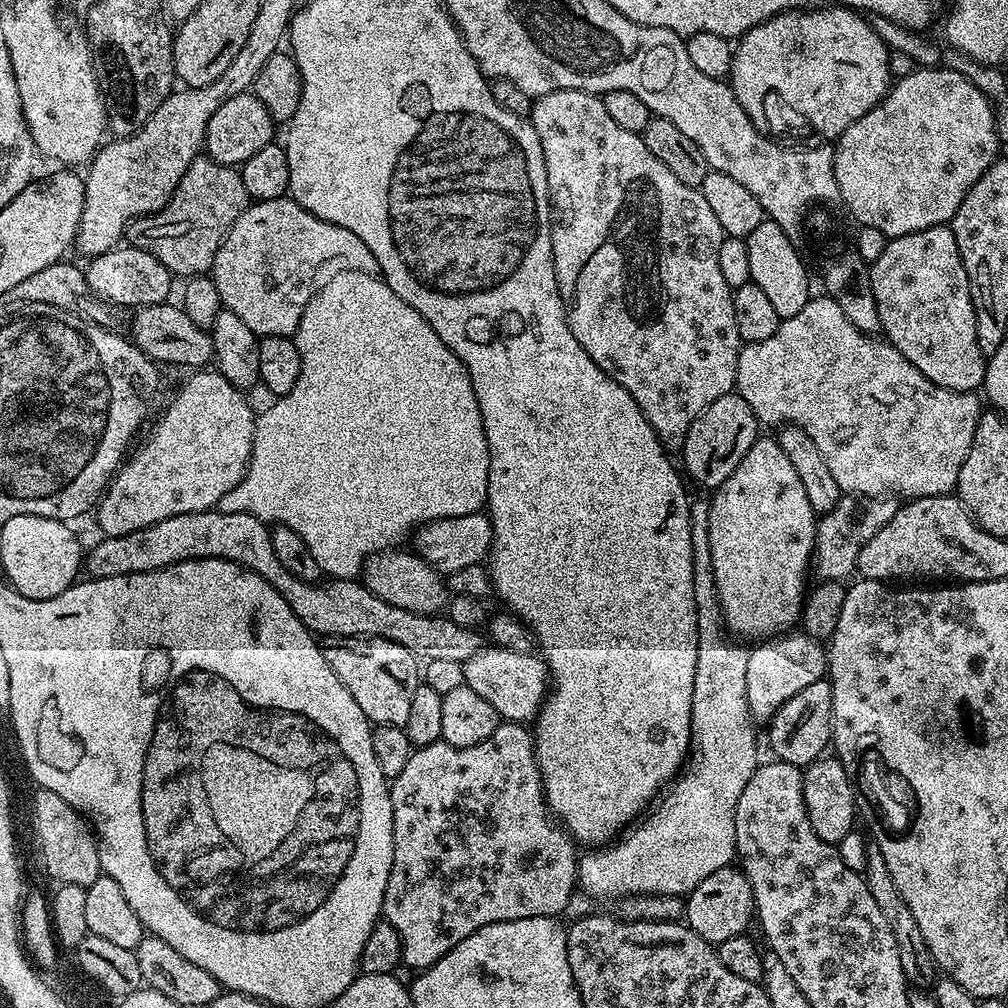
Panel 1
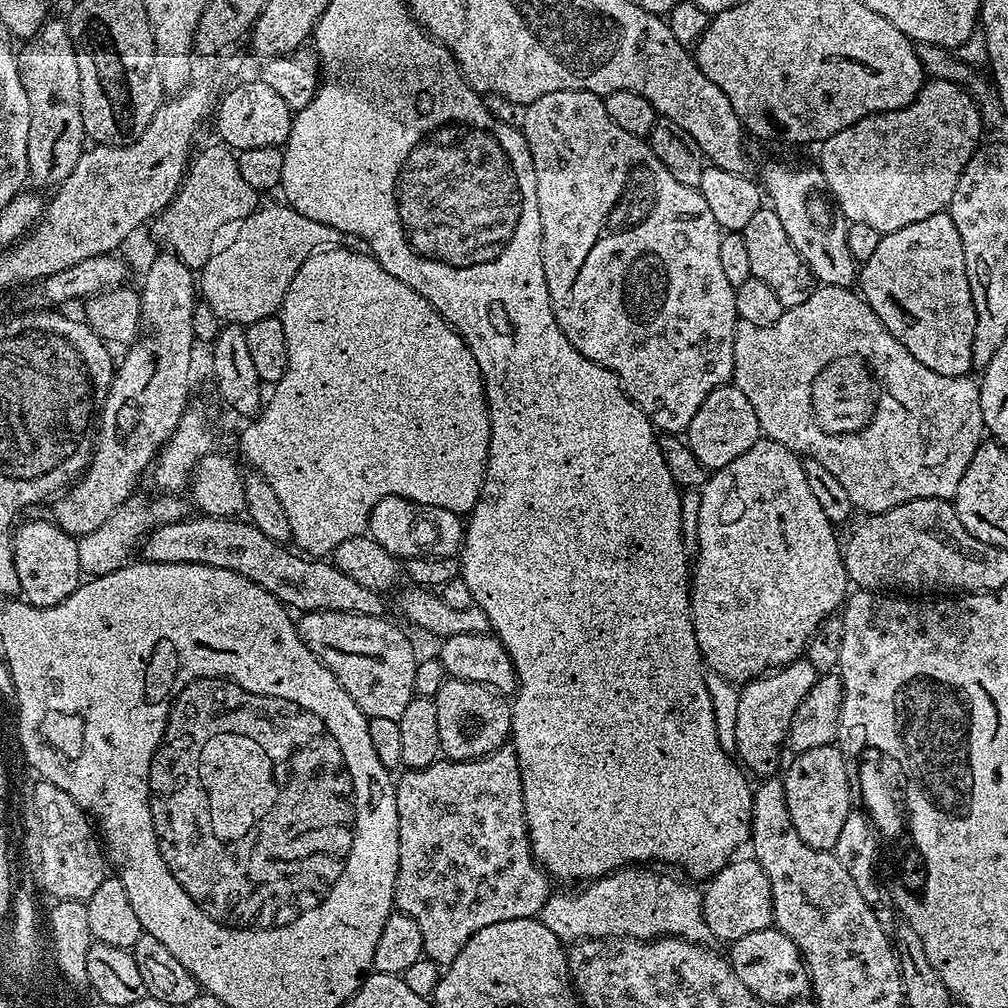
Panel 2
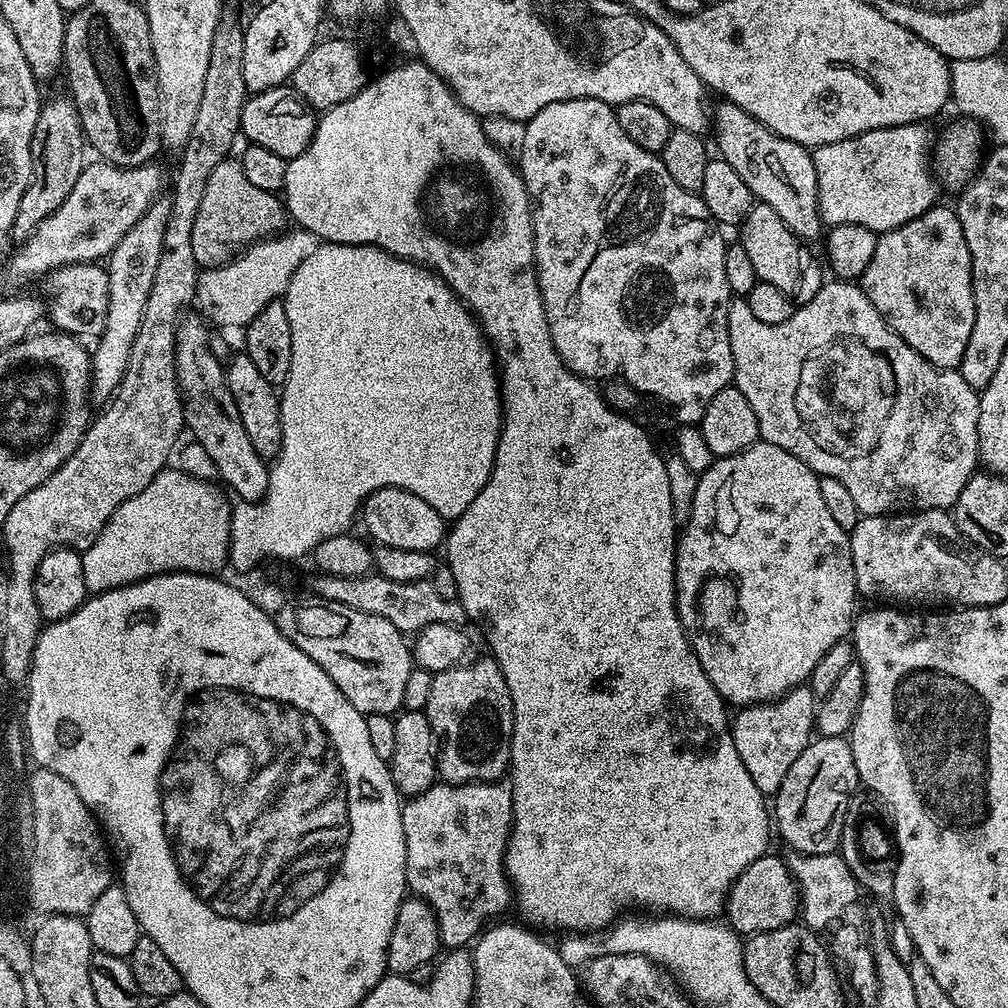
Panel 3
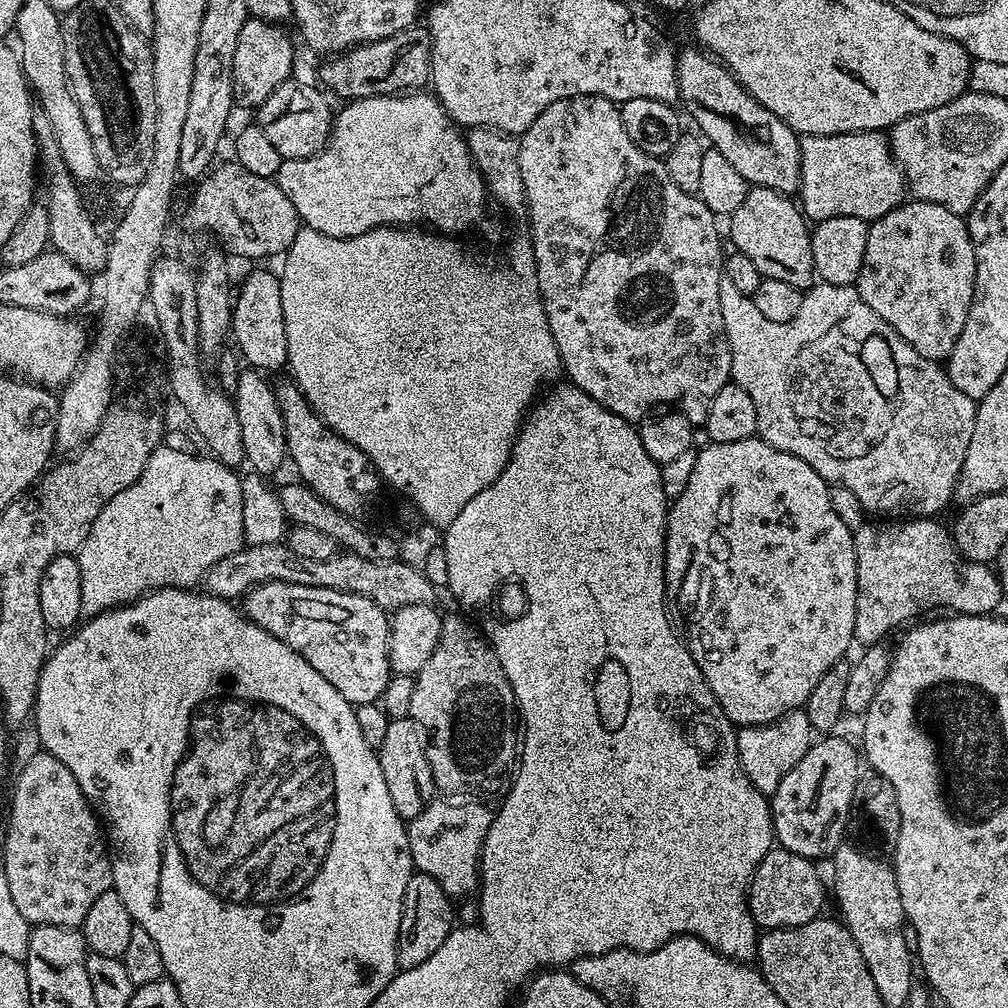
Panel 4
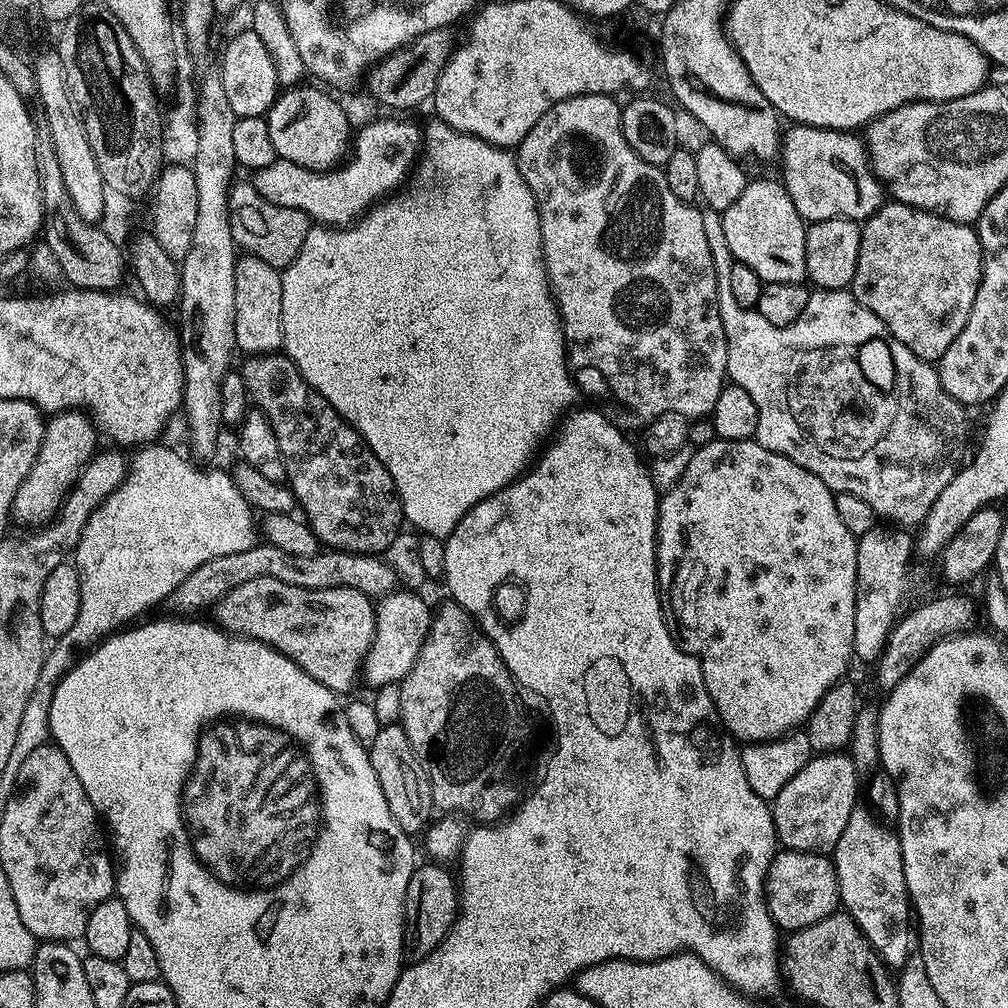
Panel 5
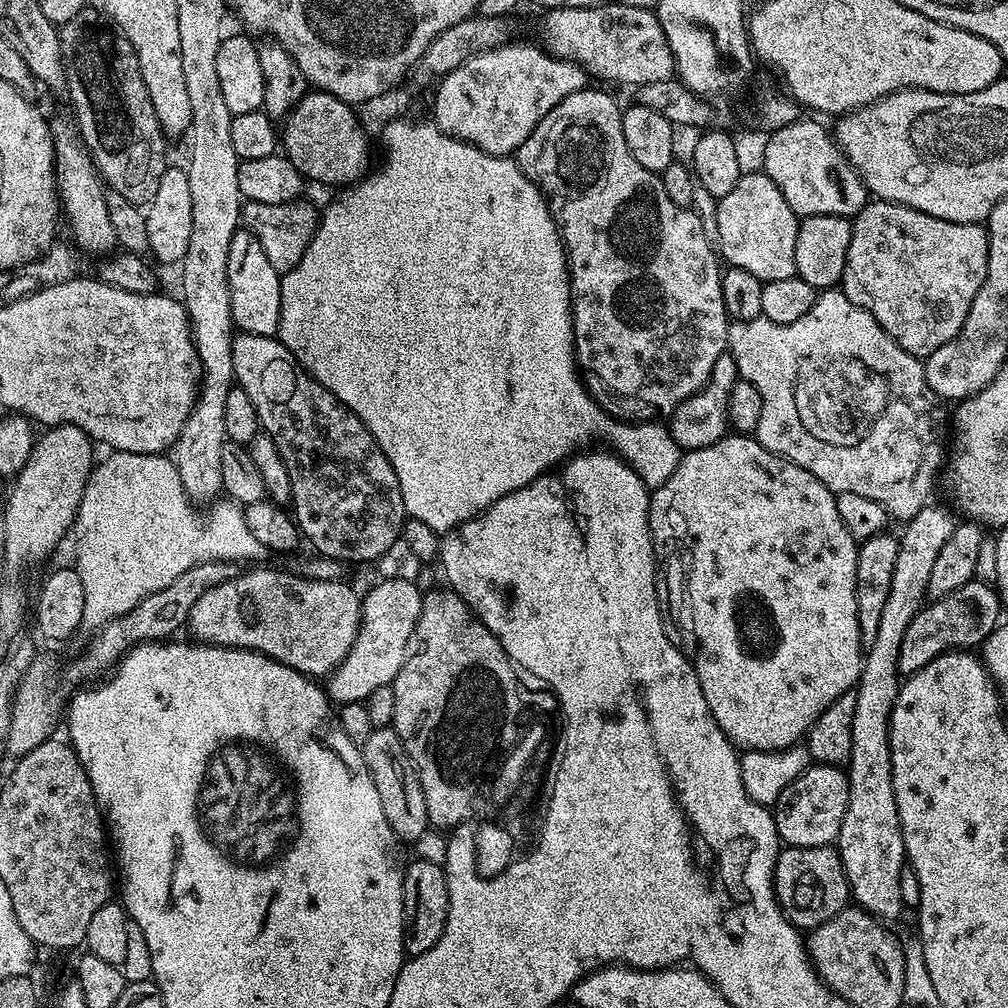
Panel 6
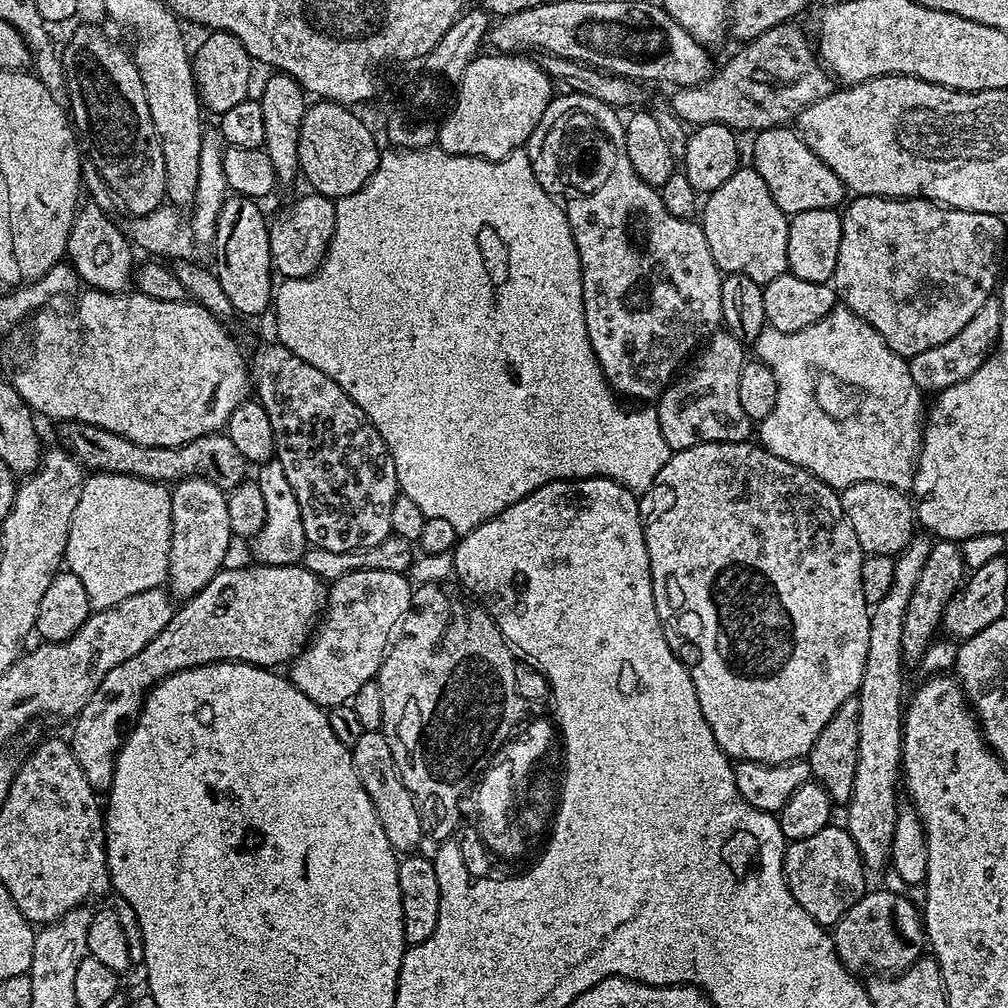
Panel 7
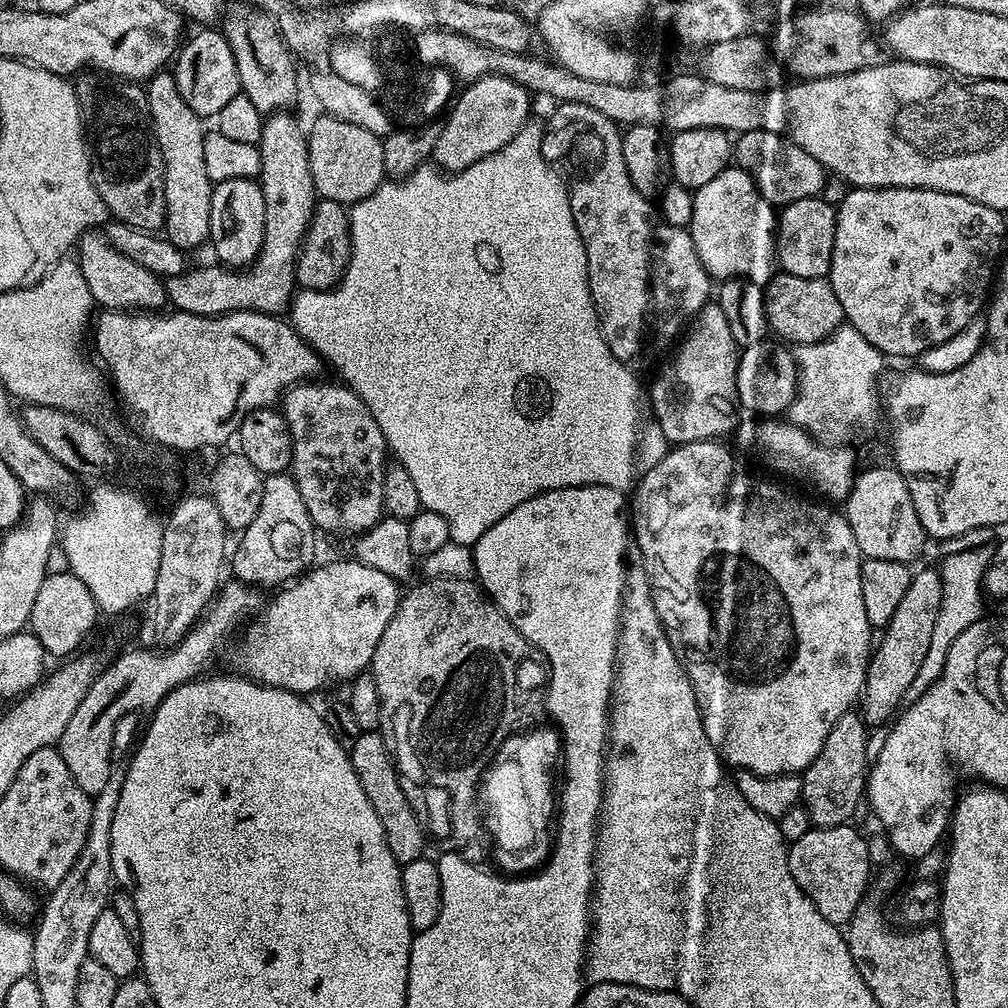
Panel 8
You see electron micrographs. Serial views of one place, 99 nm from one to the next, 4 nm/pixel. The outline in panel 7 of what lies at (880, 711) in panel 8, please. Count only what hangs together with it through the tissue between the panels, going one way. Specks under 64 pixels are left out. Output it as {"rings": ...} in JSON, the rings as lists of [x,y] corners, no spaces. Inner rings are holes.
{"rings":[[[936,540],[926,558],[926,566],[922,566],[922,574],[914,586],[914,594],[910,594],[906,618],[902,618],[902,654],[905,665],[916,666],[921,663],[928,648],[937,639],[936,631],[941,631],[944,611],[950,598],[954,598],[954,594],[960,591],[965,579],[966,567],[961,545],[951,540]]]}

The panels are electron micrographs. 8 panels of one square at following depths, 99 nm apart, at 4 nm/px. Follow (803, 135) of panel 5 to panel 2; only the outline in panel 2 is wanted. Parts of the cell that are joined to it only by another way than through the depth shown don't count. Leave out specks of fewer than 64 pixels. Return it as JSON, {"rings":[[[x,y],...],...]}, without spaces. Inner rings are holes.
{"rings":[[[931,79],[925,83],[923,91],[916,97],[913,104],[908,104],[905,108],[899,108],[894,112],[880,112],[875,116],[864,116],[857,124],[852,124],[846,130],[831,136],[829,140],[823,141],[819,145],[820,161],[818,167],[820,173],[824,176],[824,188],[826,192],[836,199],[836,204],[840,207],[840,212],[845,216],[848,224],[861,224],[862,226],[871,226],[881,234],[902,230],[902,226],[910,226],[910,222],[922,222],[922,218],[930,218],[934,214],[945,211],[948,203],[954,198],[954,186],[958,186],[958,178],[962,178],[962,170],[966,170],[966,164],[976,153],[976,149],[981,147],[980,131],[986,128],[985,121],[982,119],[982,113],[978,107],[977,101],[967,88],[947,80]]]}

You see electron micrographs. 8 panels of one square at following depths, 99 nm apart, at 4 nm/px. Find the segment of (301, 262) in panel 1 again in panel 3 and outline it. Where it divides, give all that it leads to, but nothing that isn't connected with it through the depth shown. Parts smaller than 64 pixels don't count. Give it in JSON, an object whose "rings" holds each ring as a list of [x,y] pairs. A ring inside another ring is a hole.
{"rings":[[[288,231],[257,240],[227,262],[218,264],[215,268],[203,269],[197,275],[194,304],[195,307],[200,307],[199,315],[205,321],[211,322],[220,330],[243,329],[267,304],[283,297],[294,270],[298,270],[300,263],[310,258],[310,254],[314,254],[318,247],[318,238],[314,233]]]}

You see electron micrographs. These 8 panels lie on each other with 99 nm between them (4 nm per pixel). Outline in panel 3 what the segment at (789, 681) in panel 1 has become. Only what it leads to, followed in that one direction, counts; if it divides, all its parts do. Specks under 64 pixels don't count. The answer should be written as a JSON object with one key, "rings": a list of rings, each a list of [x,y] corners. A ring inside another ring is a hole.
{"rings":[[[801,686],[790,690],[778,700],[741,707],[737,711],[740,713],[731,717],[734,750],[738,750],[742,766],[746,766],[754,786],[758,786],[758,790],[766,798],[775,797],[790,766],[794,766],[798,759],[798,754],[802,754],[802,750],[806,750],[806,746],[812,743],[817,707],[818,697],[811,687]]]}

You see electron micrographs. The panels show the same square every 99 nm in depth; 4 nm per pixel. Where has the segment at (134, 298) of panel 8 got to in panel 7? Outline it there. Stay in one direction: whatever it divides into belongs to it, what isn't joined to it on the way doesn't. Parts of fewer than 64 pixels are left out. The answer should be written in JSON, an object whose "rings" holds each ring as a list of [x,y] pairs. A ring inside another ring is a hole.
{"rings":[[[85,203],[82,210],[77,211],[76,220],[72,224],[66,256],[77,277],[83,283],[85,280],[89,289],[120,294],[129,287],[133,279],[134,263],[132,264],[132,248],[128,245],[127,238],[120,233],[119,226],[112,224],[112,219],[109,213],[99,209],[94,203]]]}

